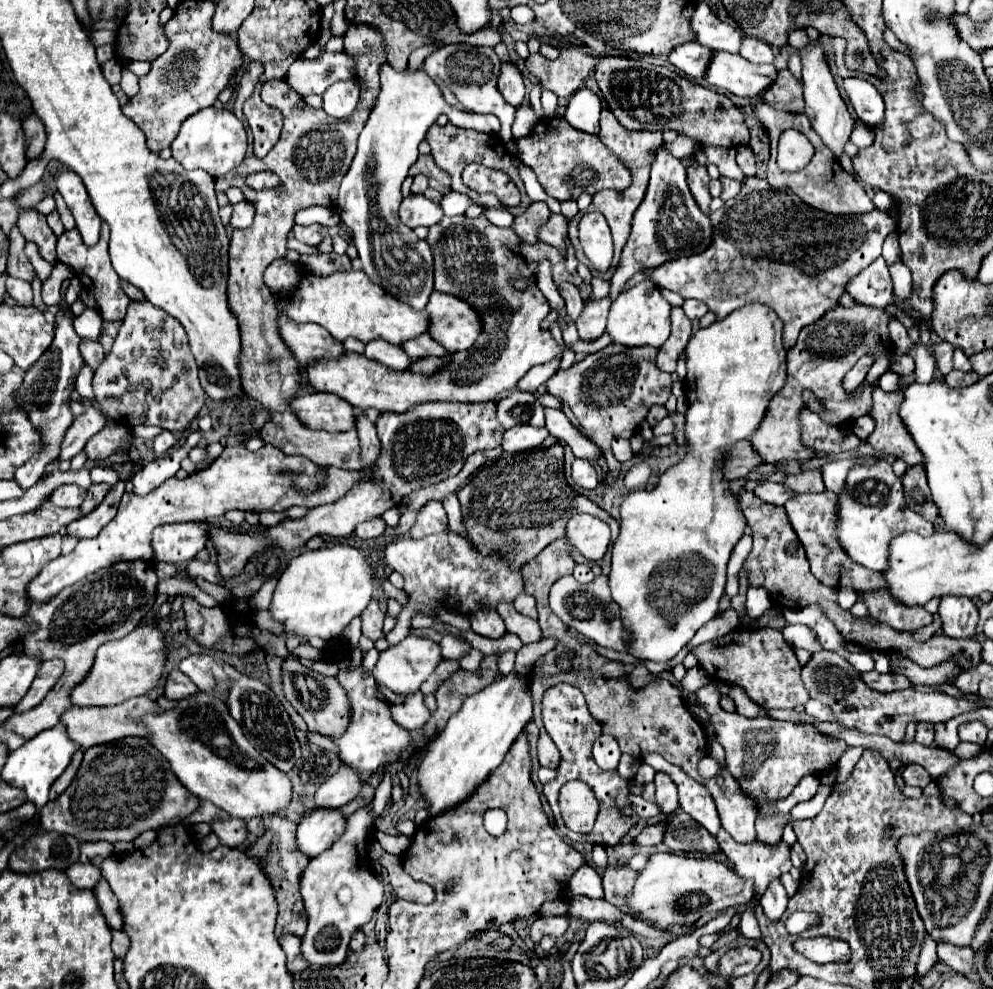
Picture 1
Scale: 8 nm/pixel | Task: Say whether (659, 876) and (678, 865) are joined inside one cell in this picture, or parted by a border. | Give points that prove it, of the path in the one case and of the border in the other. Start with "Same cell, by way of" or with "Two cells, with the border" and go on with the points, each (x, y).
Same cell, by way of (668, 870)

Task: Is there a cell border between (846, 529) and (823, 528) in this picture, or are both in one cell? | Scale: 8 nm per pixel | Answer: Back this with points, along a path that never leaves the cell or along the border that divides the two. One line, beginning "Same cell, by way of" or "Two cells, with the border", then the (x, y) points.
Two cells, with the border (837, 494), (835, 532), (842, 551), (845, 551), (845, 554), (848, 554), (850, 559), (857, 562), (857, 564), (881, 573)

